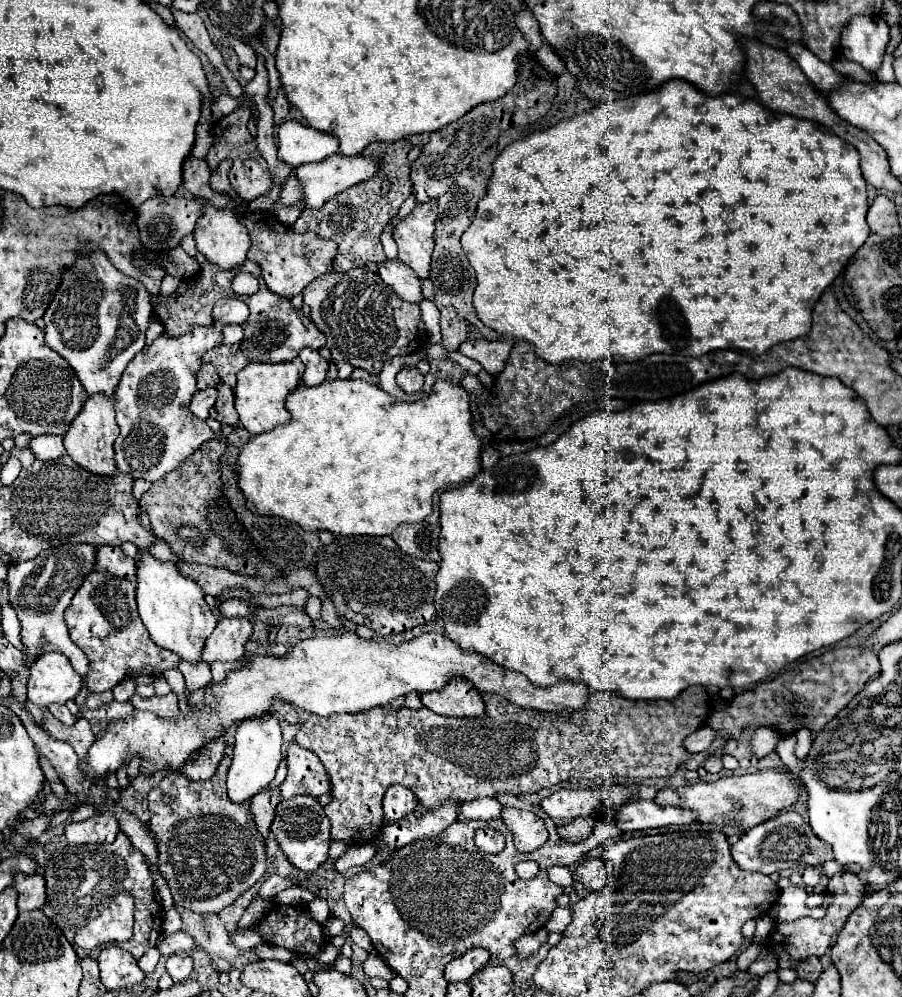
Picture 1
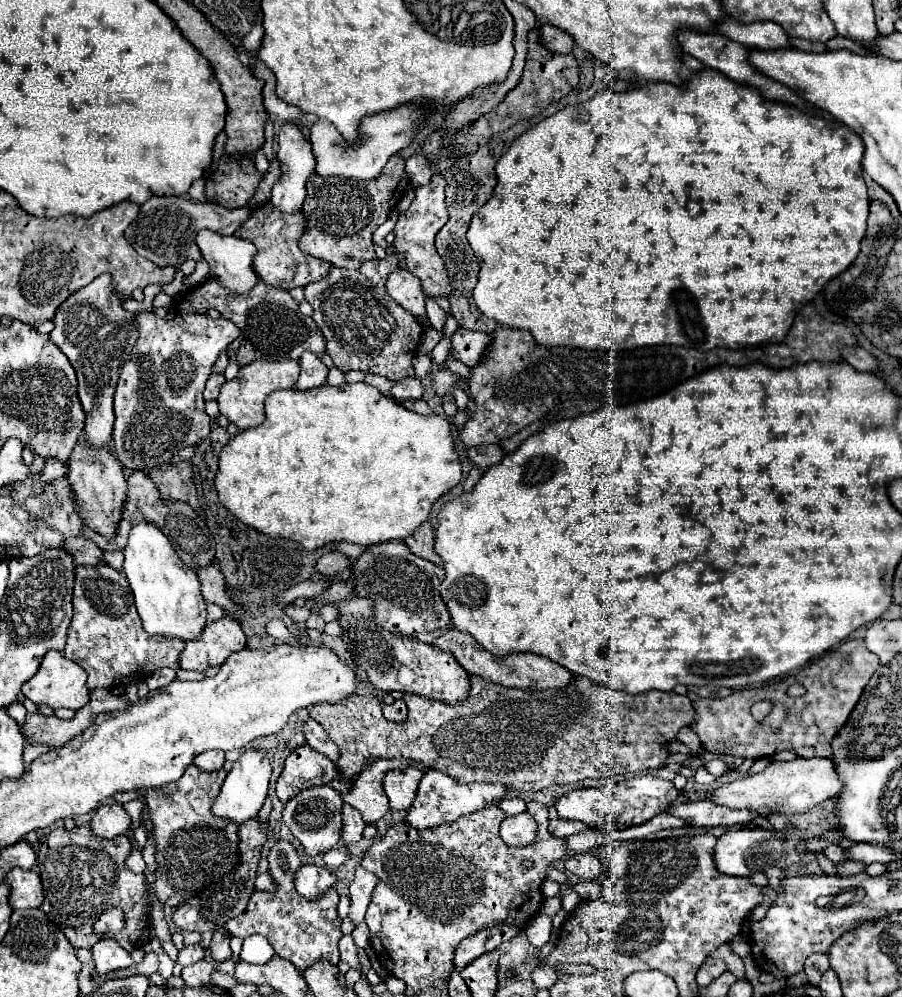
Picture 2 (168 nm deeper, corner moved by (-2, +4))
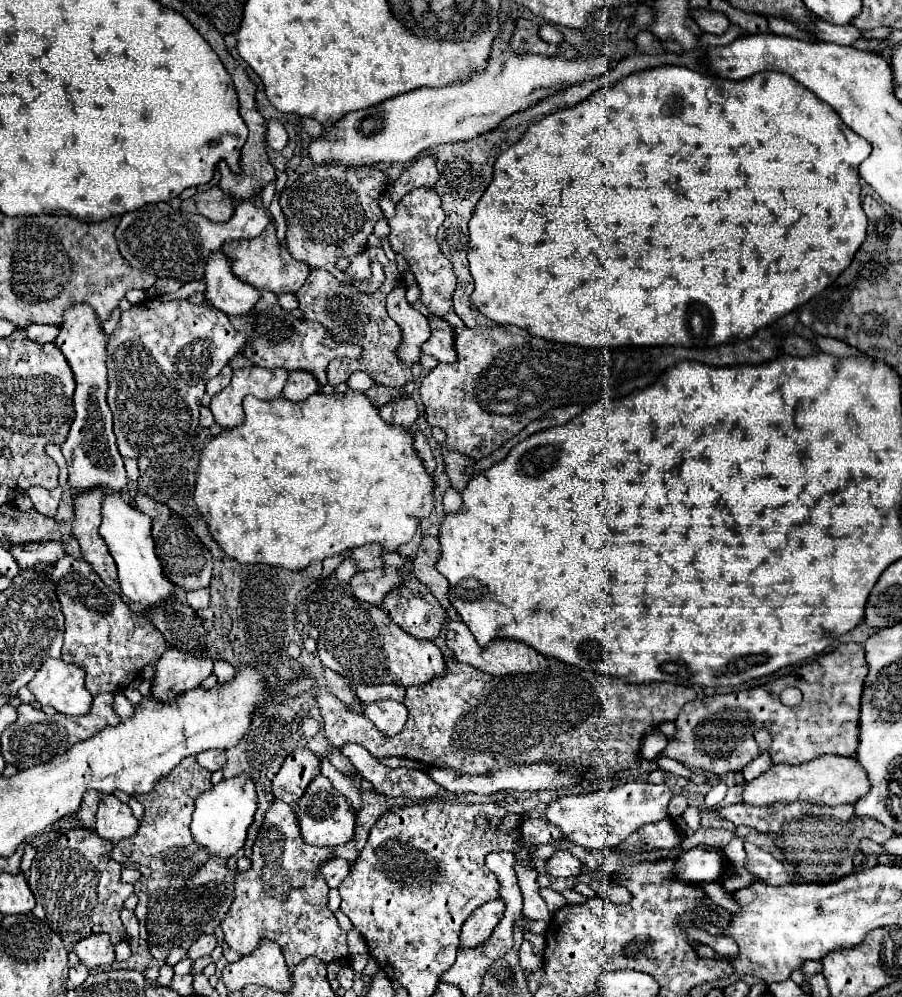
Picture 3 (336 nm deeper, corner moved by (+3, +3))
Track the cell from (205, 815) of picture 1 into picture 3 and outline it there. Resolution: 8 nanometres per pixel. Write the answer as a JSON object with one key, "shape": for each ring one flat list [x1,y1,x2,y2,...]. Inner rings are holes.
{"shape":[[187,757,177,765,177,769,169,773,169,777,161,779,155,785,153,793,135,797,139,803,143,803,145,817,133,837,115,843,111,857,119,863,135,861,151,869,149,881,141,887,139,905,135,907,139,921,145,921,147,917,149,893,157,889,167,889,167,887,183,887,189,881,189,877,193,877,193,873,197,873,197,869,209,859,209,853,205,853,205,849,201,849,201,845,193,841,193,835,189,831,189,821,191,821,195,797,201,795,203,791,209,791,211,787,213,787,211,773,203,769,195,761,195,757],[125,849,129,849,129,855,123,853]]}

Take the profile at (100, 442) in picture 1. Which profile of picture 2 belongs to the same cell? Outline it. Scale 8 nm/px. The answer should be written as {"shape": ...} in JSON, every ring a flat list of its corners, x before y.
{"shape":[[78,442,68,460,68,470,68,480,72,486,78,516,90,530,102,534,108,542,114,542,118,524,122,520,122,508,128,496,122,464,112,456,112,452,98,452,98,448,82,448,82,442]]}

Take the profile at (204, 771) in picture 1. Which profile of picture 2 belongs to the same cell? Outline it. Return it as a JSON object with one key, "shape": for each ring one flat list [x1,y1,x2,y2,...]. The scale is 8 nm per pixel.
{"shape":[[208,750,208,752,202,752,202,756,196,756,194,758,194,764,206,772,212,772,212,770,220,770,224,766,224,752,218,752,218,750]]}

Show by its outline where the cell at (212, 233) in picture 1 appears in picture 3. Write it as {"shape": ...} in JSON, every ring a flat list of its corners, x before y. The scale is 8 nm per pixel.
{"shape":[[223,251,211,253,205,265,205,295,213,307,227,315,245,315,259,301,261,291,241,281,231,271,229,257]]}

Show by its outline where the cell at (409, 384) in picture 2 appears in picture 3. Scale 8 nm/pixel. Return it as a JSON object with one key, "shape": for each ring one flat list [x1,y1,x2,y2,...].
{"shape":[[399,397,393,399,389,403,385,403,383,407,379,407,379,413,385,421,393,423,393,425,401,425,401,427,411,427,415,423,415,419,419,417,417,405,413,401,413,397]]}

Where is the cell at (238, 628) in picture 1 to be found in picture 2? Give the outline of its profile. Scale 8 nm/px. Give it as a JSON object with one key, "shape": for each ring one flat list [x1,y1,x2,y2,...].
{"shape":[[230,616,206,624,198,640,186,640,178,658,182,670,204,672,208,666,222,666,232,652,246,648,246,636]]}

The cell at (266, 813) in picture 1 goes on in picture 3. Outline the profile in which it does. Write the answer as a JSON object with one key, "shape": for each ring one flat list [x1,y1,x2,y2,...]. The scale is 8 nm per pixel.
{"shape":[[209,859,185,887,173,891,155,891,149,901,147,929,149,929,149,949,155,961,165,961,173,947,183,947,189,941,205,933,213,933,215,927,225,919,233,903,233,881,237,869,229,869,229,861]]}

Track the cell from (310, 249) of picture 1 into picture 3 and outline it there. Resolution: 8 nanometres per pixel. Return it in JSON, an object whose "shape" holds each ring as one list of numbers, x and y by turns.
{"shape":[[271,219,271,223,265,227,265,231,261,235,257,235,255,239,229,241,223,245,223,249,233,259,233,273,241,281,245,281,257,289,269,289,275,295,297,293,297,289,301,289,301,285,307,281,307,275,311,273,309,265,293,259,291,253,287,251,287,247,279,245,275,219]]}

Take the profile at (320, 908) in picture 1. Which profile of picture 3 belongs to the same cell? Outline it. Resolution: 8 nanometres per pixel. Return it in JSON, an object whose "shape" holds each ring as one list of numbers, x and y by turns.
{"shape":[[331,859,321,865,319,873,323,875,323,879,329,887,339,887,343,877,349,875,349,869,351,869,351,863,347,863,345,859]]}

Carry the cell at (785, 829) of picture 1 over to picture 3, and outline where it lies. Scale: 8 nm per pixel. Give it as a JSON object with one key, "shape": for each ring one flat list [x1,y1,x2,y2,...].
{"shape":[[699,845,695,849,689,849,677,859,677,867,673,871,673,877,691,881,691,883,703,883,703,881,719,881,725,869,729,869,731,863,727,855,721,849,713,849,707,845]]}

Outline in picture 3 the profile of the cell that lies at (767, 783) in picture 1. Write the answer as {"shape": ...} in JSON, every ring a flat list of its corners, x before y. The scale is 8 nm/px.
{"shape":[[823,755,801,765,773,765,767,773,753,781,743,783,743,803,747,805,773,805,789,801,813,801,815,805,841,805,855,803,869,791,869,779,853,757]]}

